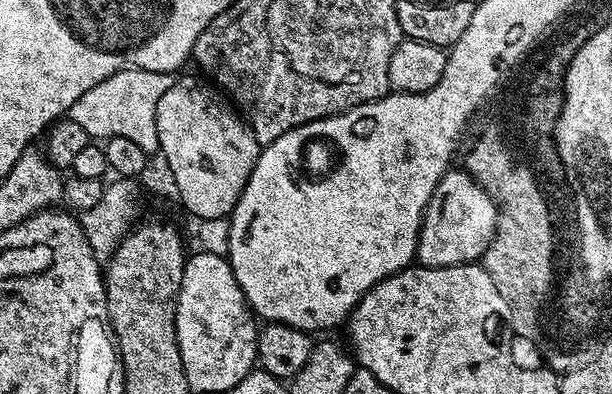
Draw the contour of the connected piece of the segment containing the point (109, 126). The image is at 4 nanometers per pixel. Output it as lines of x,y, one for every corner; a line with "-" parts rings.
142,68
116,72
111,78
91,86
83,98
73,103
67,113
68,119
79,122
92,139
128,138
145,152
156,153
161,146
157,129
159,98
171,90
174,79
172,72
152,72

